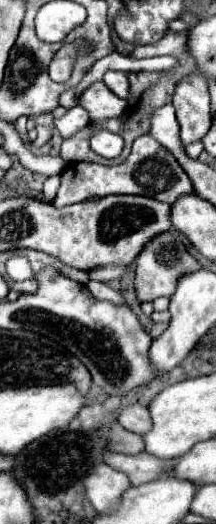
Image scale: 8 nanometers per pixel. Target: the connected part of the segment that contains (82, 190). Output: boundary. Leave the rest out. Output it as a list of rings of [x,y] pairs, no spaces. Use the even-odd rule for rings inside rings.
[[[141,135],[135,139],[131,155],[119,165],[103,165],[91,161],[69,163],[61,173],[61,187],[57,199],[53,201],[55,207],[65,207],[71,203],[79,203],[89,197],[105,197],[105,195],[147,195],[155,197],[163,203],[173,203],[179,195],[191,193],[193,185],[183,167],[177,159],[155,141],[151,135]]]

